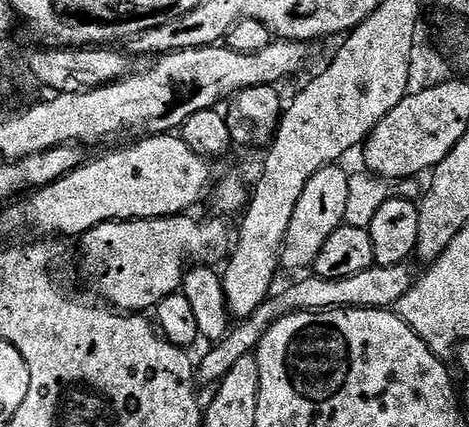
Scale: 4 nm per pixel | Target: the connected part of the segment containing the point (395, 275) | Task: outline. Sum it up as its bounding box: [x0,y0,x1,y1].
[197,264,416,386]

